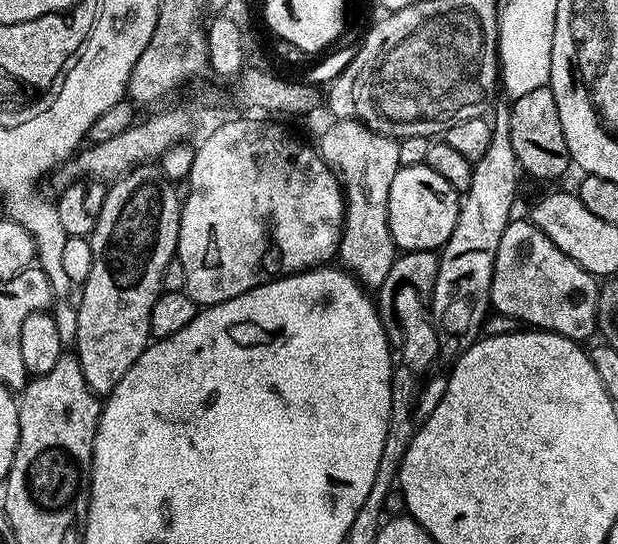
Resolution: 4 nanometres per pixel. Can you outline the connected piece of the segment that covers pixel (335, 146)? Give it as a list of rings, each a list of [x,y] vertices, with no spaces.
[[[351,118],[335,120],[332,123],[320,136],[319,142],[317,141],[317,149],[343,188],[343,235],[339,238],[337,258],[362,281],[364,287],[378,288],[383,285],[385,276],[389,276],[389,268],[393,268],[397,257],[397,247],[389,232],[389,184],[393,184],[393,176],[397,176],[400,168],[399,144],[387,134],[373,132],[368,126],[354,122]]]

